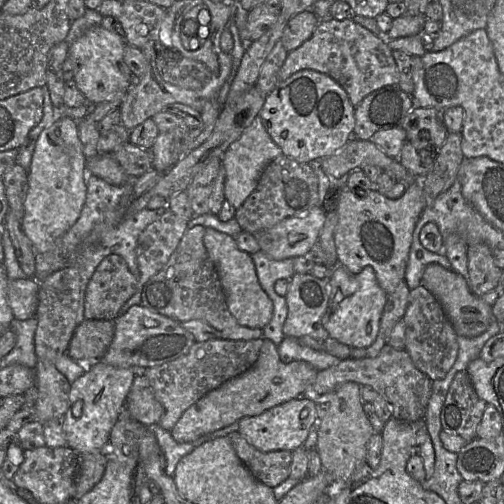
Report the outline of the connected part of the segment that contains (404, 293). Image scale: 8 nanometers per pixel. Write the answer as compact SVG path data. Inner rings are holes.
M402 281L392 293L387 294L378 335L373 344L366 348L364 358L374 358L388 344L391 331L405 314L409 293L409 287Z

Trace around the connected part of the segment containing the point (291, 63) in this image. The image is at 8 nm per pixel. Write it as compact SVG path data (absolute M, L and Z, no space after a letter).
M328 17L320 20L311 37L288 52L278 73L279 80L283 81L304 69L324 73L334 79L346 91L354 107L373 91L399 82L397 65L385 36L372 33L352 19Z

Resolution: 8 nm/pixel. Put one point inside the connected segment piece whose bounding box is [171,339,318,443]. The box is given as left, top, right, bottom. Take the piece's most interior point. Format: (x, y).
(269, 382)

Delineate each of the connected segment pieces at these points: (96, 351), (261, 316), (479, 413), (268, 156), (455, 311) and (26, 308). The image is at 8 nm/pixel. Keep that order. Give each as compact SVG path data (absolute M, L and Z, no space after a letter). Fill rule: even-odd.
M84 319L72 334L67 355L82 363L100 361L112 342L114 320Z
M212 228L205 229L203 243L219 275L230 313L241 326L264 328L273 316L273 303L259 284L251 256L237 247L233 237Z
M466 371L458 372L441 410L442 430L467 442L474 440L487 405L477 395L469 374Z
M258 116L243 131L241 136L228 147L221 159L221 165L225 170L224 196L235 210L240 208L255 190L264 168L281 154L281 149L272 140Z
M430 263L424 269L421 285L437 298L458 336L478 337L496 320L492 307L476 296L465 278L454 270Z
M33 278L9 280L7 297L15 319L34 317L38 305L39 282Z

